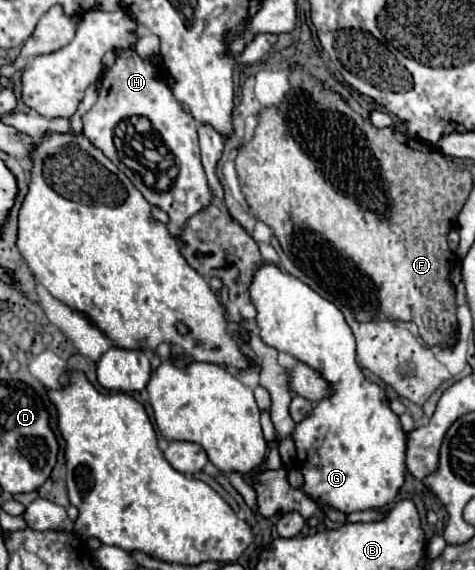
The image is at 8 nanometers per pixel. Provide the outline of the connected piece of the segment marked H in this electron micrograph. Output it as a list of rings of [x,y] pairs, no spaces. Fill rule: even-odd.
[[[122,50],[118,52],[118,60],[112,68],[108,68],[100,80],[100,98],[98,102],[82,116],[82,132],[88,136],[88,140],[100,148],[118,168],[124,172],[132,184],[144,194],[144,198],[152,204],[164,210],[170,216],[170,234],[174,238],[180,238],[180,228],[184,228],[184,220],[188,216],[196,216],[200,208],[206,208],[212,204],[208,180],[204,174],[204,168],[200,164],[200,148],[198,148],[198,122],[190,116],[188,110],[174,98],[170,86],[164,80],[164,74],[158,70],[154,62],[142,60],[134,50]],[[132,116],[148,118],[152,130],[162,138],[164,148],[172,154],[176,168],[126,168],[126,164],[118,158],[116,146],[114,146],[114,128]],[[146,170],[156,178],[170,176],[168,190],[156,190],[146,180]],[[174,192],[184,192],[184,198],[178,202]]]

